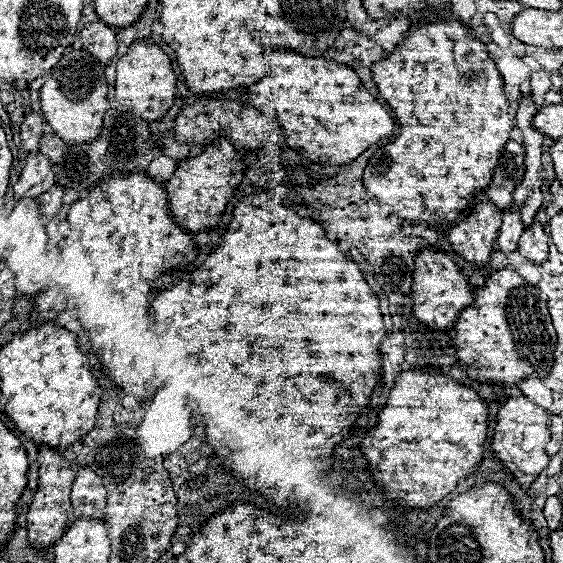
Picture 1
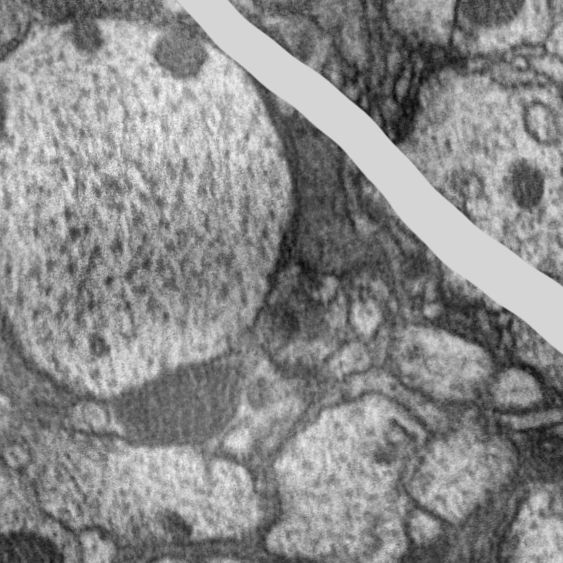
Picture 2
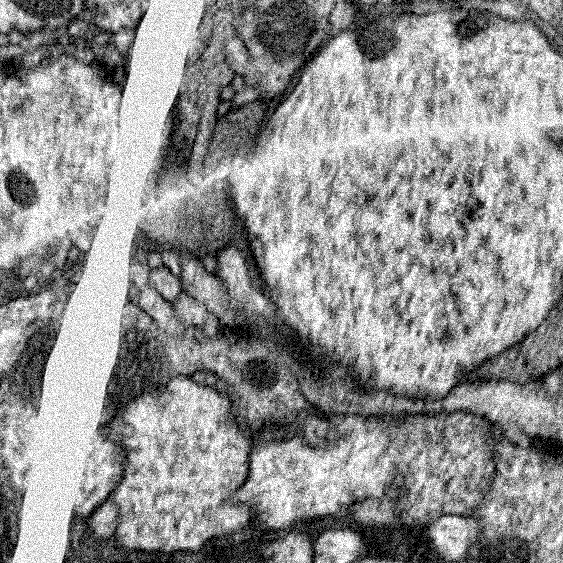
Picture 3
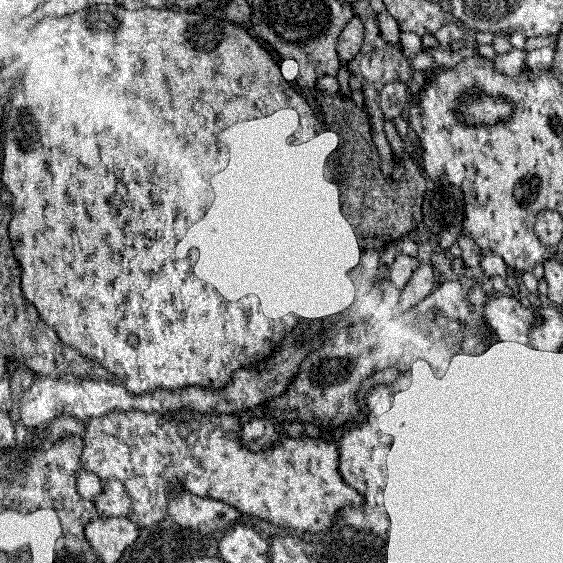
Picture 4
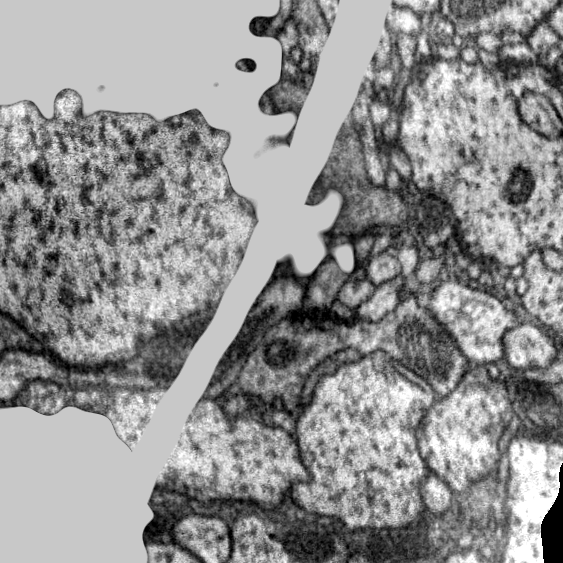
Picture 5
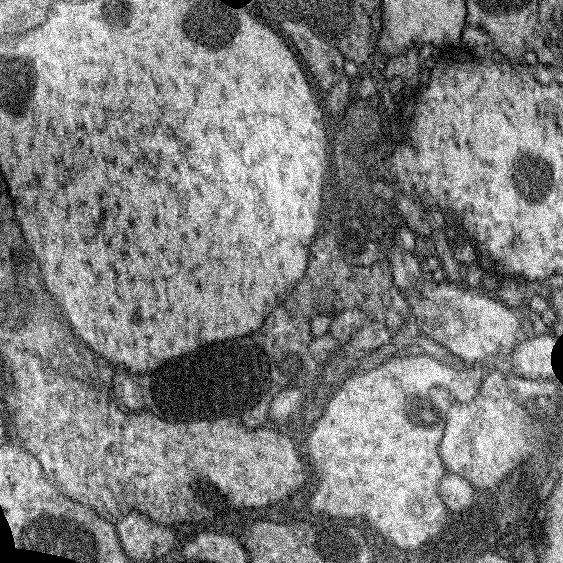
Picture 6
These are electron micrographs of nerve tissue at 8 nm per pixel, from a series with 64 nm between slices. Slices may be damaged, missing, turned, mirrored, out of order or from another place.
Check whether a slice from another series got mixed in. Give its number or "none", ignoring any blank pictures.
1

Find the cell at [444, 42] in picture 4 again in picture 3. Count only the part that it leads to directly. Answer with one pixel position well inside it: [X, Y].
[78, 29]

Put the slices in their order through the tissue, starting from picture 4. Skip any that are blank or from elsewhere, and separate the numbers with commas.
4, 3, 5, 2, 6

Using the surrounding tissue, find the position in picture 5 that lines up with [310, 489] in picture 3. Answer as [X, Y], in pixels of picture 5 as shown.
[234, 472]

